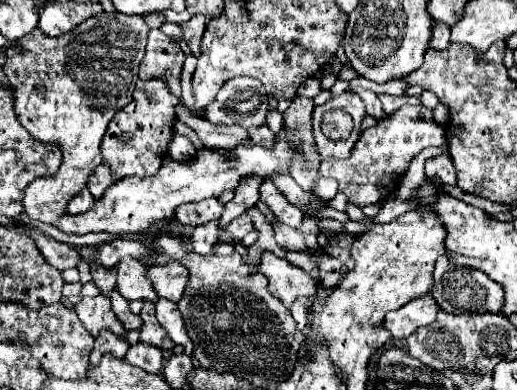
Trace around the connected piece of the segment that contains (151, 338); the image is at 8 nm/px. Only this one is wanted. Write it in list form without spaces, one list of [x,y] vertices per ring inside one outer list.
[[[143,300],[141,318],[143,318],[141,342],[151,344],[151,346],[157,346],[157,348],[161,348],[163,352],[171,352],[175,344],[173,344],[173,340],[167,336],[167,332],[163,330],[163,326],[157,322],[157,318],[155,318],[155,304],[151,304],[149,300]]]

